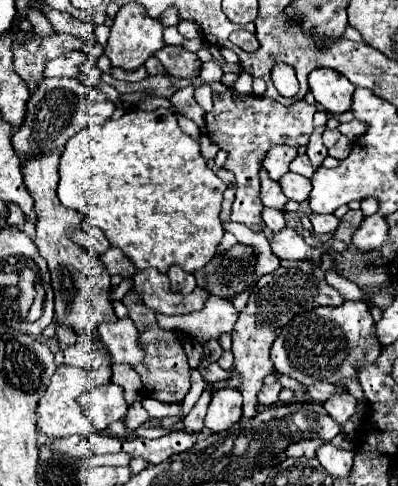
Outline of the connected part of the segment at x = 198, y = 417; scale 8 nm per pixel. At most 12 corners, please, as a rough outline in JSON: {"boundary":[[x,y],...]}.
{"boundary":[[206,386],[190,414],[182,418],[190,434],[204,432],[204,416],[212,398]]}

